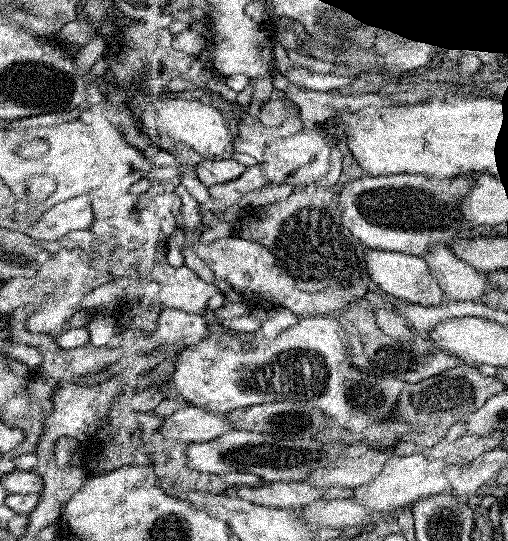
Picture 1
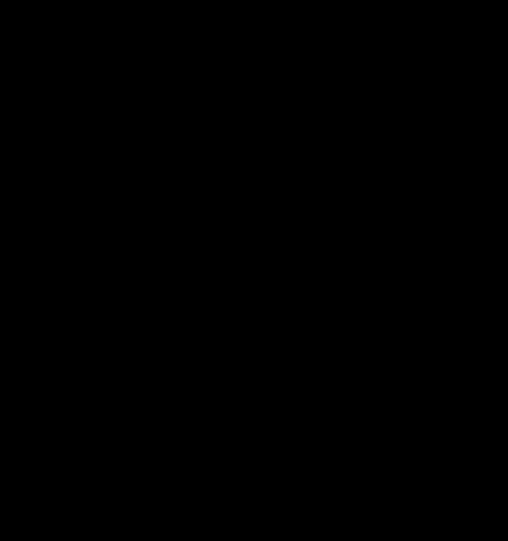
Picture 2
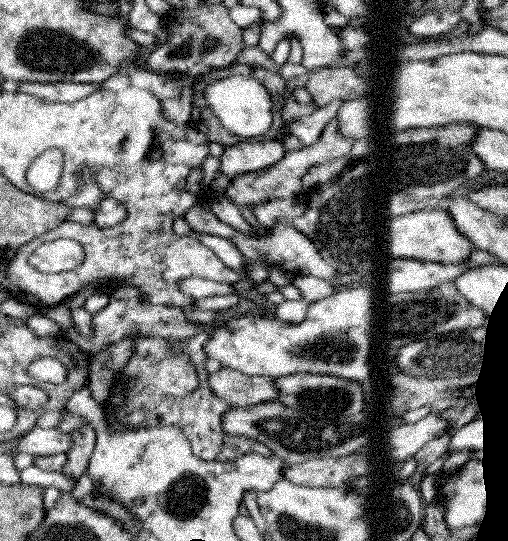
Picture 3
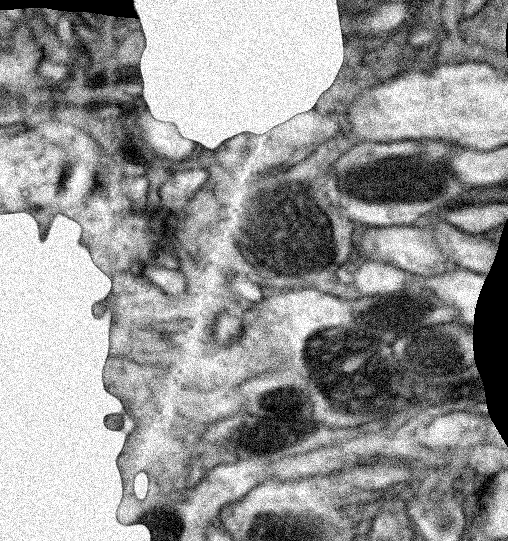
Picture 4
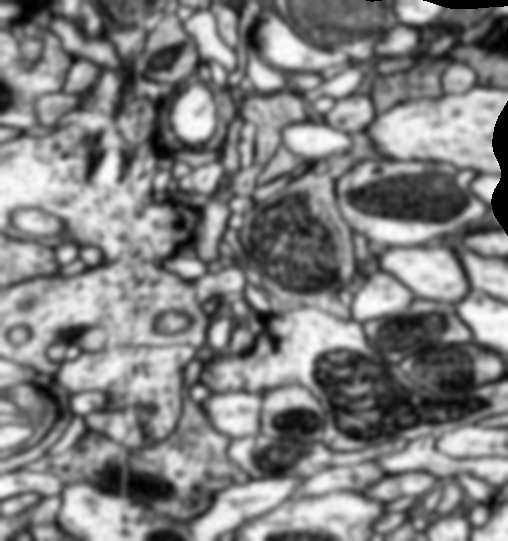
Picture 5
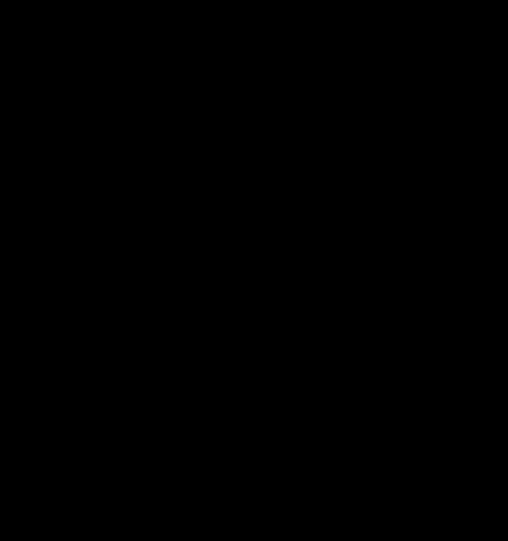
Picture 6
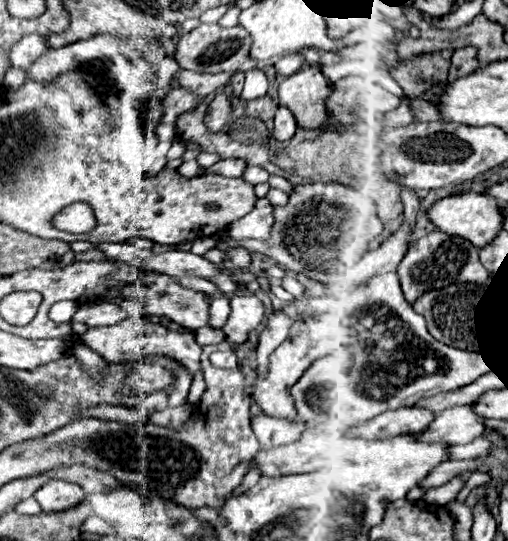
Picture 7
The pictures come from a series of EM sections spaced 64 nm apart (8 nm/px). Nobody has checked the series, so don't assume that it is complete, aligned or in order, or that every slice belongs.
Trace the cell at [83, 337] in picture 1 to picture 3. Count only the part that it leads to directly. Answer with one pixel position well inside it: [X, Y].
[99, 301]

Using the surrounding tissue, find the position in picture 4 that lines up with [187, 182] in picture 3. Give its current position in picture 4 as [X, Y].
[134, 216]

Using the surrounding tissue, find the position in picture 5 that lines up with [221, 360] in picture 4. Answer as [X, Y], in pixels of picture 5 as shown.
[236, 368]

